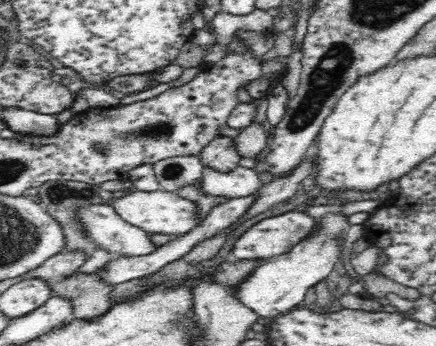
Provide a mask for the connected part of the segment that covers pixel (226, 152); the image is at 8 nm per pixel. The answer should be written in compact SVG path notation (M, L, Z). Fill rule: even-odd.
M218 137L199 154L200 163L216 173L230 173L239 166L241 157L229 137Z

